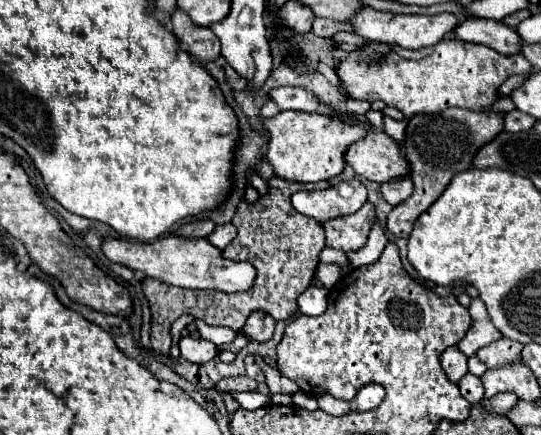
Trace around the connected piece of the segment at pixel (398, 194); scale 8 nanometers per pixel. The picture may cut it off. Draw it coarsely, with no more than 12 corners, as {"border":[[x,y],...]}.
{"border":[[408,176],[382,184],[382,196],[398,206],[414,190]]}

